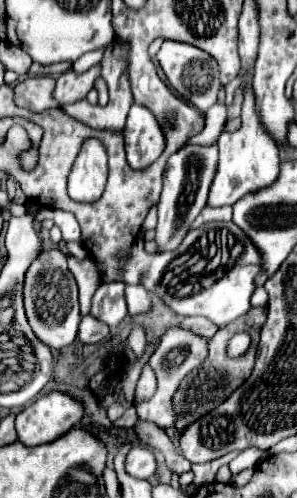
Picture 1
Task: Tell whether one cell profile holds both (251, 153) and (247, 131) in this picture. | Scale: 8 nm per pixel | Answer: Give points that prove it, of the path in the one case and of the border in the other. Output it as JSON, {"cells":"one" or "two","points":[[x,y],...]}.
{"cells":"one","points":[[250,142]]}

